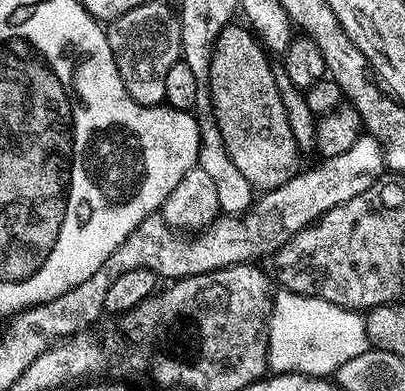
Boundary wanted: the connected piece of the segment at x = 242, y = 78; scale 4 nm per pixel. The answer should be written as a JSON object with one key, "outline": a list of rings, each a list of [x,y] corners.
{"outline":[[[233,21],[225,29],[221,29],[209,65],[211,104],[215,110],[217,129],[221,131],[221,141],[225,143],[225,149],[233,165],[241,169],[245,181],[249,181],[252,188],[259,190],[260,187],[260,192],[263,193],[285,185],[301,171],[301,166],[299,167],[301,154],[289,127],[289,117],[286,116],[281,93],[277,89],[275,67],[267,58],[269,58],[268,52],[256,39],[254,31],[242,22]]]}

